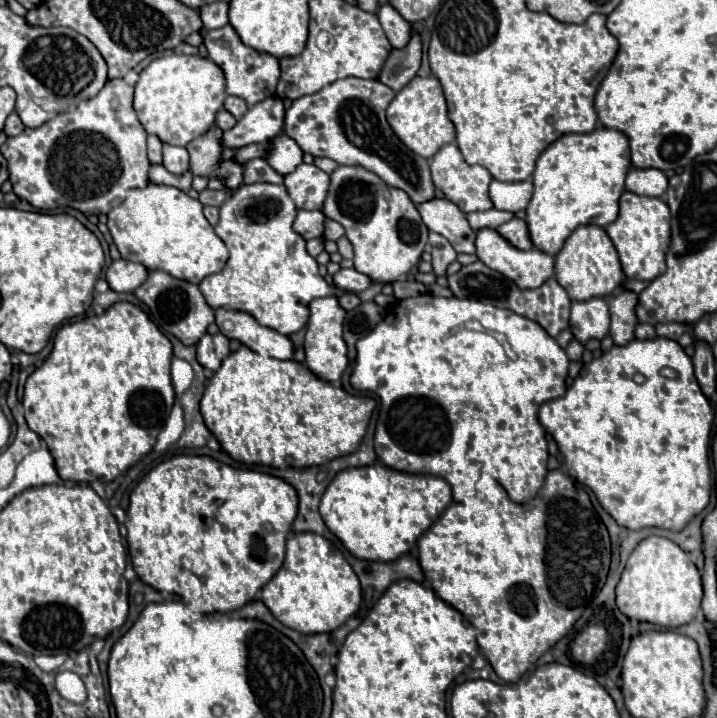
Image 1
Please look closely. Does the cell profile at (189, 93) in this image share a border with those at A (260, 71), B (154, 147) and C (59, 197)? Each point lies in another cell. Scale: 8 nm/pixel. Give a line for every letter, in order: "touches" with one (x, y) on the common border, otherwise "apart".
A: touches (221, 70)
B: touches (157, 136)
C: touches (136, 112)

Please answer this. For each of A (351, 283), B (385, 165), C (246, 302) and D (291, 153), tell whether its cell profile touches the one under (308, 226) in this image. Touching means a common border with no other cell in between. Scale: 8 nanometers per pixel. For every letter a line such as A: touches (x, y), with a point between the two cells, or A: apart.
A: apart
B: apart
C: touches (297, 231)
D: apart

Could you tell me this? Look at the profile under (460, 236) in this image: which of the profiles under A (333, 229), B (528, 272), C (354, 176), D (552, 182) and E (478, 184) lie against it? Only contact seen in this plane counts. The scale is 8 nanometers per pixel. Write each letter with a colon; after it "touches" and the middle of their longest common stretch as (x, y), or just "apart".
A: apart
B: touches (474, 242)
C: touches (422, 218)
D: apart
E: touches (456, 205)

